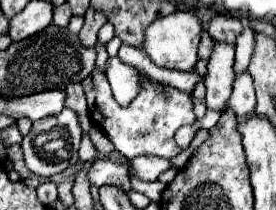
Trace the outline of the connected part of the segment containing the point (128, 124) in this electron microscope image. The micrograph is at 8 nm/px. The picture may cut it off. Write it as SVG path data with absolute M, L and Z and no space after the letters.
M95 67L87 79L81 81L87 103L89 103L89 117L95 127L99 127L115 145L115 149L125 155L129 161L139 155L157 155L171 159L181 149L175 145L175 131L183 125L189 125L195 121L193 103L189 93L179 91L171 85L163 85L157 81L151 81L149 77L141 77L141 89L139 95L127 105L121 107L109 87L109 81L105 77L105 71Z

